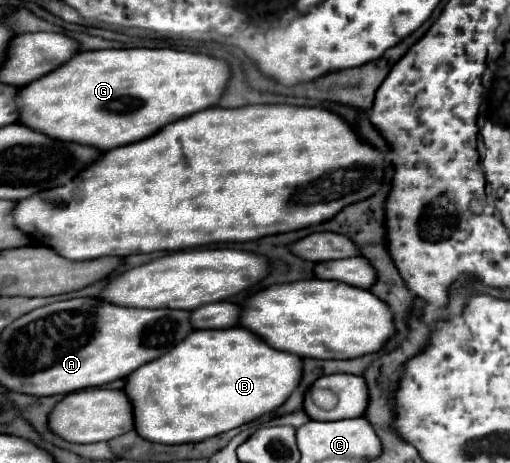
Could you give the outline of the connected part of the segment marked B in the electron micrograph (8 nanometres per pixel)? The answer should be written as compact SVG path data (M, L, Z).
M234 326L226 330L196 330L174 346L168 354L146 362L126 378L124 392L132 402L136 432L160 444L186 444L202 442L232 428L238 428L266 412L276 410L298 386L302 376L302 358L278 352L266 342L256 338L256 334L246 328Z

